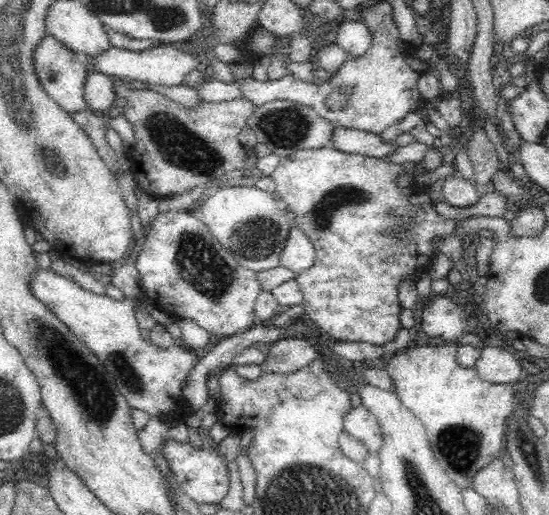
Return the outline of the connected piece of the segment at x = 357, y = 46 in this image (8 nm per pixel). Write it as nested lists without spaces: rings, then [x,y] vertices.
[[[352,18],[339,24],[334,43],[356,59],[363,56],[371,46],[371,31],[363,21]]]

